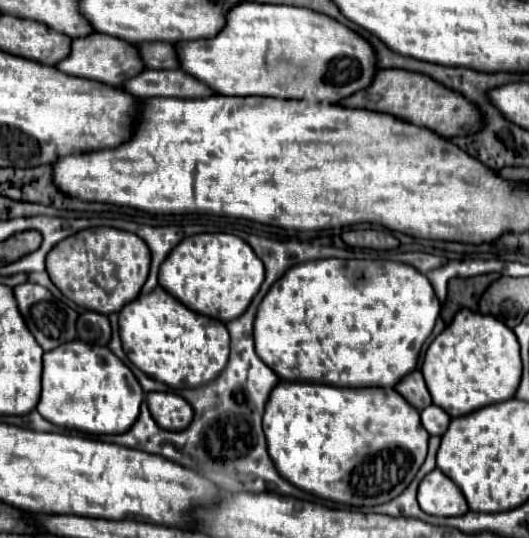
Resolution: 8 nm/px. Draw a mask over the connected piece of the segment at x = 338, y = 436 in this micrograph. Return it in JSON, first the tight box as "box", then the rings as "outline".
{"box":[264,382,430,506],"outline":[[[280,382],[264,412],[268,454],[280,476],[318,498],[350,506],[378,506],[394,500],[414,480],[424,464],[430,434],[420,424],[420,412],[410,408],[394,388],[336,388],[314,382]]]}

